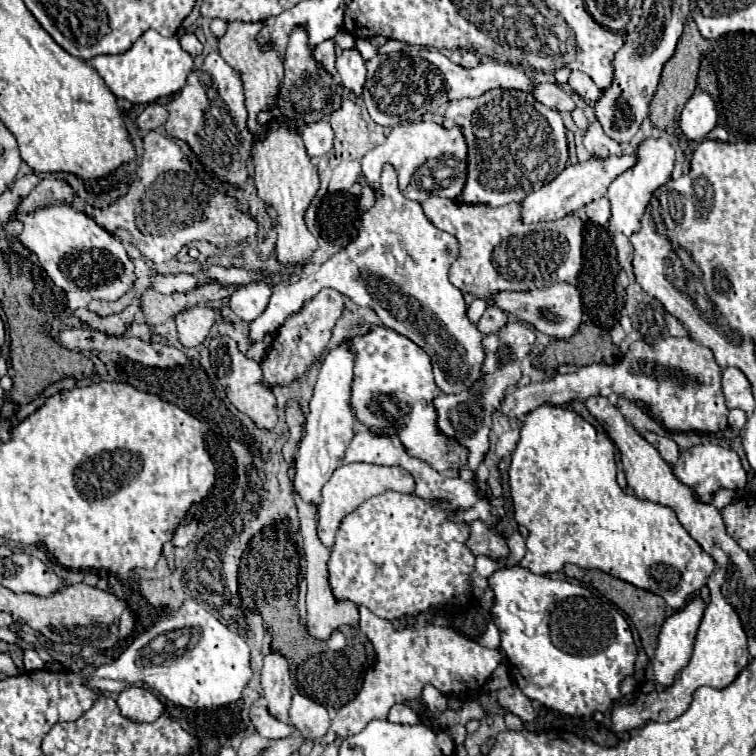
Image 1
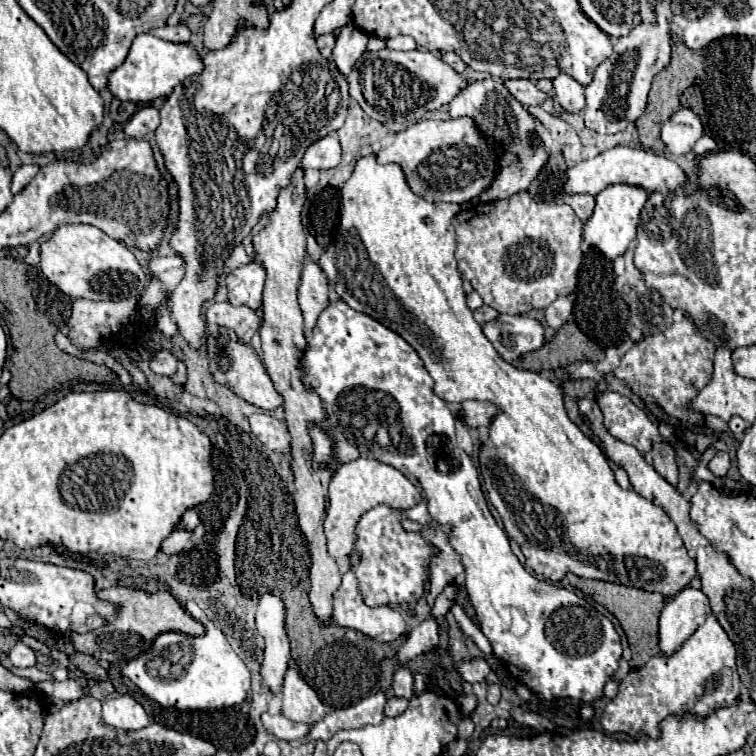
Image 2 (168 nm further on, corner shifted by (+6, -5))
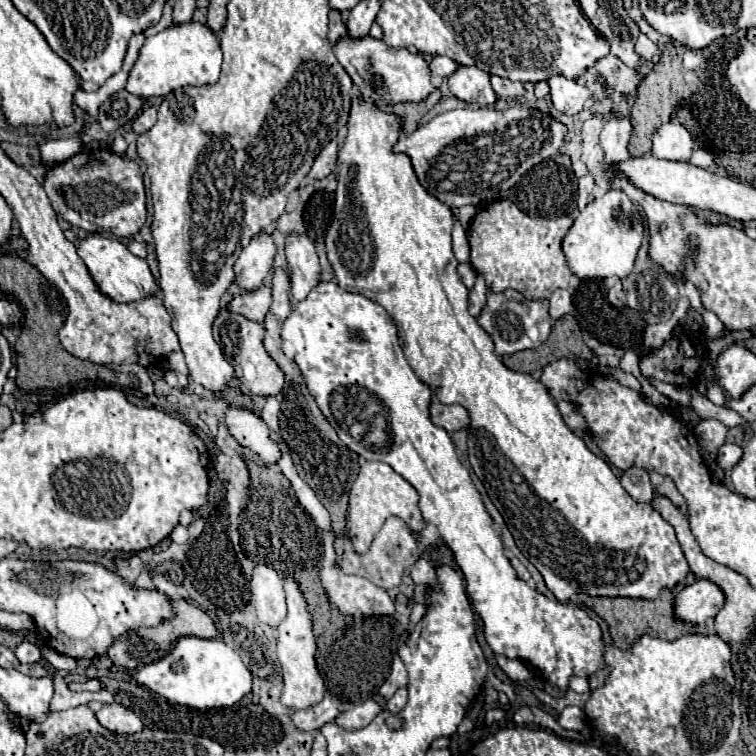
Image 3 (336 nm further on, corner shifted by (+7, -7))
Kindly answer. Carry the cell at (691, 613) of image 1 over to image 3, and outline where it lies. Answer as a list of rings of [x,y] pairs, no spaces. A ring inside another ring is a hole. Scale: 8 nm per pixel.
[[[695,579],[693,585],[687,585],[675,597],[675,615],[681,621],[689,623],[703,623],[709,617],[715,617],[723,607],[723,591],[719,585],[707,579]]]

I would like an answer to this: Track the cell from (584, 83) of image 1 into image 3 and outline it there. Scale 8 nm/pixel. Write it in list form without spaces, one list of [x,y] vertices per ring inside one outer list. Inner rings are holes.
[[[551,77],[547,83],[551,87],[549,95],[551,95],[555,109],[559,109],[561,113],[567,113],[567,115],[577,115],[579,111],[583,111],[587,99],[591,97],[591,91],[573,79]]]

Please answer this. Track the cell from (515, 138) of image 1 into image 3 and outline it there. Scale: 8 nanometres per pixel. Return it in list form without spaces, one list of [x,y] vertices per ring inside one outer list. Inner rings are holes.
[[[459,65],[455,73],[449,77],[449,91],[467,103],[479,103],[479,105],[493,105],[497,101],[495,91],[491,89],[489,75],[481,69],[475,69],[475,65],[465,67]]]

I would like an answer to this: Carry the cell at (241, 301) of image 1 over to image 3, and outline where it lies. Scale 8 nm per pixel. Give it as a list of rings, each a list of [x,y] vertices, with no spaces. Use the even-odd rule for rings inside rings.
[[[259,231],[249,245],[243,249],[235,263],[235,275],[237,283],[243,289],[259,289],[265,279],[271,275],[273,269],[273,257],[277,253],[275,241],[271,235]]]

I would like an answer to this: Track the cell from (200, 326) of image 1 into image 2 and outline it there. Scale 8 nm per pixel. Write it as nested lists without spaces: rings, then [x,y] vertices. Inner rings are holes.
[[[228,301],[212,303],[212,307],[206,309],[206,321],[214,323],[218,327],[228,327],[228,329],[236,331],[240,343],[250,343],[254,331],[260,325],[260,321],[252,309],[232,307]]]

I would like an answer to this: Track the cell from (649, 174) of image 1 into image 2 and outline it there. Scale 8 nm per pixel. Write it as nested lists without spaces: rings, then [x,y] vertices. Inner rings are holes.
[[[626,183],[606,187],[602,193],[596,195],[596,209],[584,225],[584,239],[592,247],[600,249],[608,259],[626,253],[628,245],[636,237],[636,225],[640,221],[640,211],[646,199],[648,199],[648,191],[644,191],[642,187],[628,187]]]

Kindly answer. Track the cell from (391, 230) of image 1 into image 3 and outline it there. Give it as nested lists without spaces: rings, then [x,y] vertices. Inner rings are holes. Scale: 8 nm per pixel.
[[[353,97],[351,101],[351,115],[349,115],[349,123],[347,123],[347,137],[345,143],[339,151],[339,171],[337,171],[337,181],[339,187],[335,191],[335,213],[333,213],[333,221],[331,227],[325,235],[325,245],[327,245],[327,257],[329,263],[333,267],[335,279],[339,283],[341,289],[351,291],[351,293],[359,293],[365,295],[373,301],[377,301],[379,305],[383,305],[387,309],[387,313],[393,317],[395,325],[397,325],[397,335],[401,341],[401,347],[405,351],[405,357],[409,361],[409,365],[413,367],[413,371],[417,373],[417,377],[421,381],[425,381],[431,391],[439,397],[441,403],[457,403],[463,405],[469,411],[469,417],[473,419],[469,423],[471,433],[487,433],[487,435],[471,435],[467,445],[469,445],[469,461],[471,467],[475,471],[475,475],[481,479],[481,483],[485,485],[493,505],[499,509],[499,513],[503,515],[503,519],[507,521],[509,531],[515,537],[515,543],[519,547],[519,551],[539,569],[539,573],[543,575],[549,591],[559,599],[559,601],[569,601],[573,595],[573,583],[587,595],[591,597],[631,597],[631,599],[657,599],[661,589],[675,589],[677,585],[685,583],[685,577],[689,573],[689,565],[687,559],[679,547],[679,541],[675,537],[673,527],[659,515],[659,511],[653,509],[653,505],[641,505],[635,503],[629,493],[621,487],[619,479],[615,477],[615,473],[609,469],[609,465],[597,457],[595,453],[591,453],[587,449],[587,445],[583,443],[583,439],[579,439],[561,419],[559,409],[555,407],[555,401],[551,399],[551,395],[547,393],[545,385],[527,375],[527,373],[517,373],[507,369],[499,357],[493,353],[493,341],[491,337],[479,327],[479,323],[469,315],[467,311],[467,289],[461,283],[459,275],[457,275],[457,259],[453,255],[451,249],[451,231],[453,231],[453,213],[447,205],[443,205],[439,199],[431,197],[427,193],[427,189],[423,189],[423,185],[419,185],[419,179],[415,177],[411,159],[405,153],[395,153],[393,145],[399,139],[399,135],[403,133],[401,127],[401,117],[381,111],[375,103],[363,101],[359,97]]]

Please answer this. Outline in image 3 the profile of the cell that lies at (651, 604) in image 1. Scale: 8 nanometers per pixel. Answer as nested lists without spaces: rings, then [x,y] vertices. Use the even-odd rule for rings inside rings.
[[[663,589],[655,601],[647,599],[629,599],[629,597],[589,597],[589,595],[579,595],[581,603],[595,611],[607,625],[611,639],[617,647],[629,649],[629,645],[641,637],[641,635],[651,635],[651,637],[661,637],[661,639],[677,639],[687,633],[707,633],[705,627],[693,625],[687,621],[681,621],[675,617],[675,595],[669,589]]]

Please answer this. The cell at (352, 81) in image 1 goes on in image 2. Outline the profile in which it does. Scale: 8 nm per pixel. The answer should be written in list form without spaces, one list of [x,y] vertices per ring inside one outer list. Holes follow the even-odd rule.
[[[348,23],[346,27],[340,29],[334,47],[334,63],[344,77],[348,77],[356,61],[366,51],[366,43],[368,43],[368,35],[362,33],[358,27],[354,27],[354,23]]]

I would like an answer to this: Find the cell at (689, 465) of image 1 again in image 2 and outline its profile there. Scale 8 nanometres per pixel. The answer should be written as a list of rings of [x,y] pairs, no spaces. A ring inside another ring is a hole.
[[[718,451],[710,463],[708,463],[708,469],[716,475],[716,477],[726,477],[728,469],[730,469],[730,455],[724,453],[724,451]]]

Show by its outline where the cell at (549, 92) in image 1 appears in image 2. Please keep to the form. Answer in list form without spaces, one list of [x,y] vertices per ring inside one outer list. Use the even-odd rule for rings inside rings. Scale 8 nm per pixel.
[[[532,79],[506,81],[504,85],[506,85],[506,89],[508,89],[508,91],[510,91],[524,107],[530,107],[530,105],[542,105],[542,103],[548,99],[548,93],[540,91]]]

